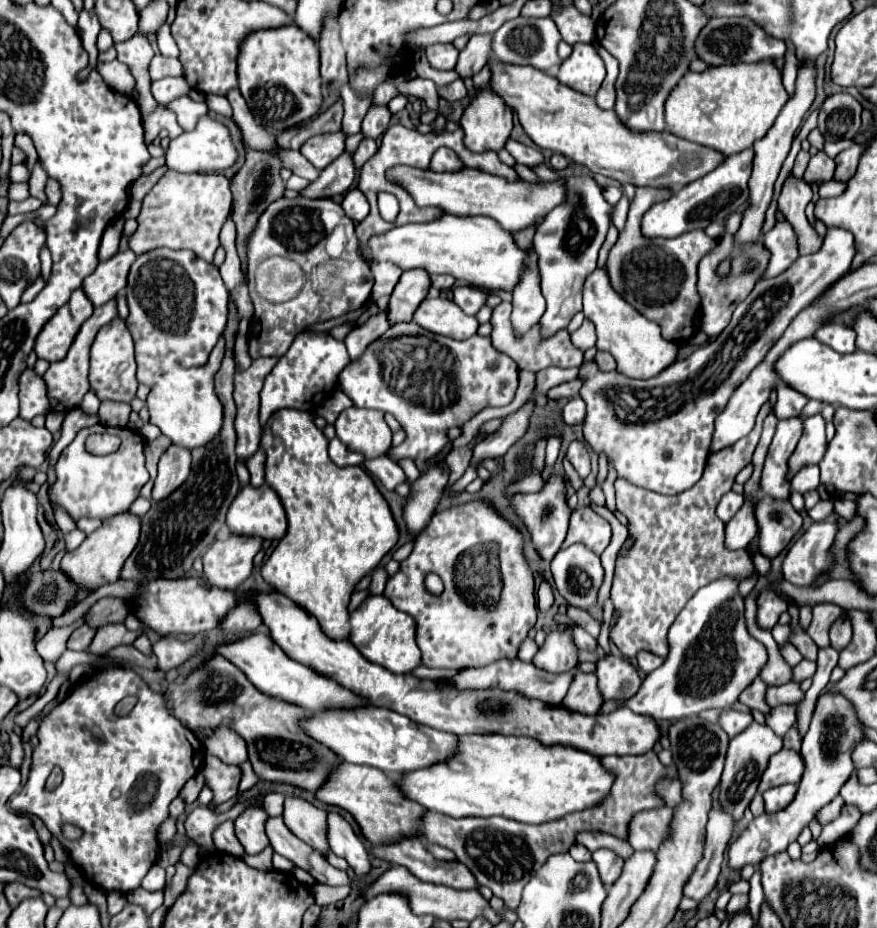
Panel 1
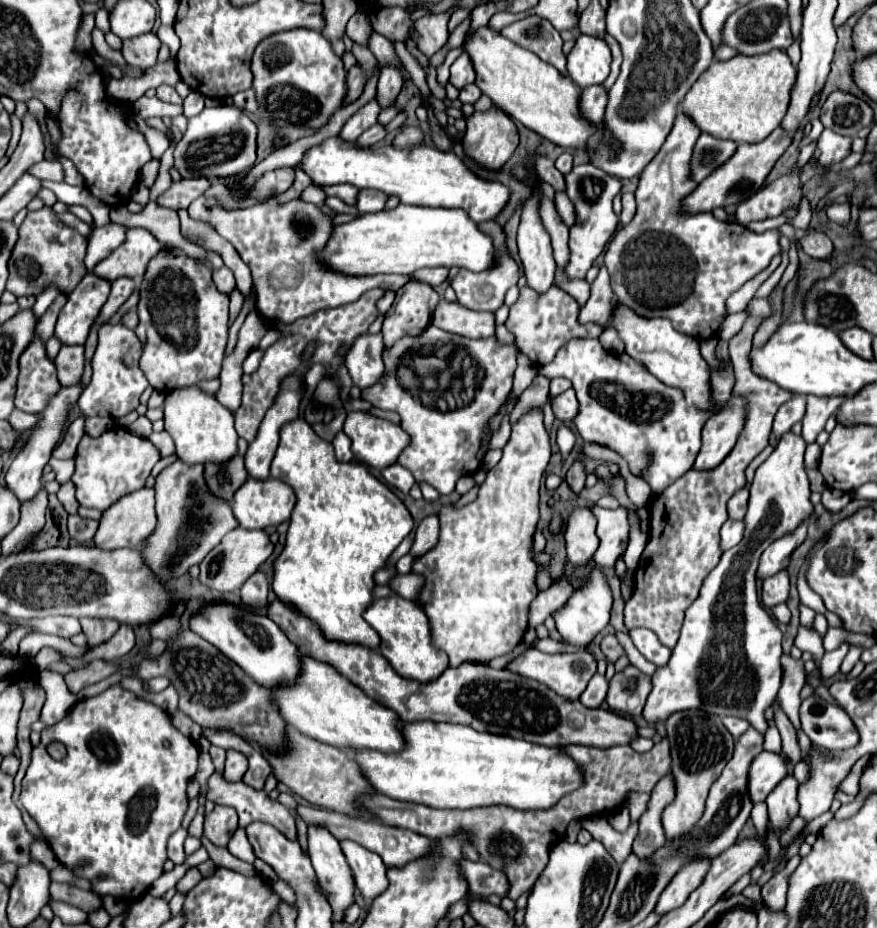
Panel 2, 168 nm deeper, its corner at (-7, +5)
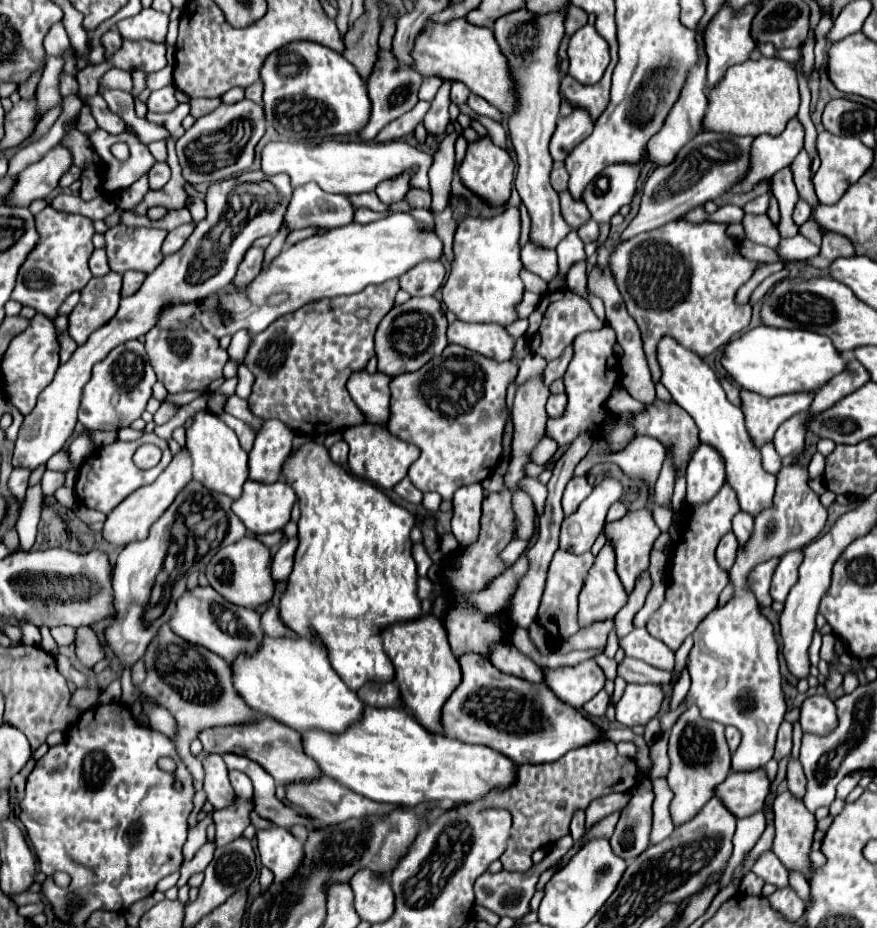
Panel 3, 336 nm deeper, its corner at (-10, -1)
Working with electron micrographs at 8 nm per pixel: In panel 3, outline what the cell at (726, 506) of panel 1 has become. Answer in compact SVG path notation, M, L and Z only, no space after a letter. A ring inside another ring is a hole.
M739 512L733 518L733 532L735 532L739 544L745 546L747 540L751 538L751 532L753 532L753 518L751 516L745 516L745 512Z

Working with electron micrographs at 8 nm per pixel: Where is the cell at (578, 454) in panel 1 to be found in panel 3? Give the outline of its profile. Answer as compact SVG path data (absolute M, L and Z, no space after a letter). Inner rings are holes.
M575 476L575 478L569 480L569 484L567 484L565 492L563 492L563 500L561 500L565 518L571 516L579 508L579 504L591 494L591 490L593 488L587 484L587 478L585 476Z

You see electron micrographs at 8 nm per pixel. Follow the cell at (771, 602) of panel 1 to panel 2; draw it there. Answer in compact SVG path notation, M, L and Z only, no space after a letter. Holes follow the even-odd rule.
M780 570L778 574L764 580L764 584L762 584L762 604L770 610L776 604L786 602L788 590L790 590L788 574L786 574L786 570Z

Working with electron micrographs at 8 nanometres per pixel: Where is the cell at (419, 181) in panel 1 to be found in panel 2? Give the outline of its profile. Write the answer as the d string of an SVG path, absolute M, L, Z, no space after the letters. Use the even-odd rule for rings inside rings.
M334 136L320 146L306 150L302 168L314 184L352 184L356 188L374 188L384 194L394 194L400 202L412 206L462 208L476 222L496 220L512 194L506 184L480 178L454 152L440 152L434 146L418 146L410 152L394 150L394 146L358 148L356 144L342 142Z

